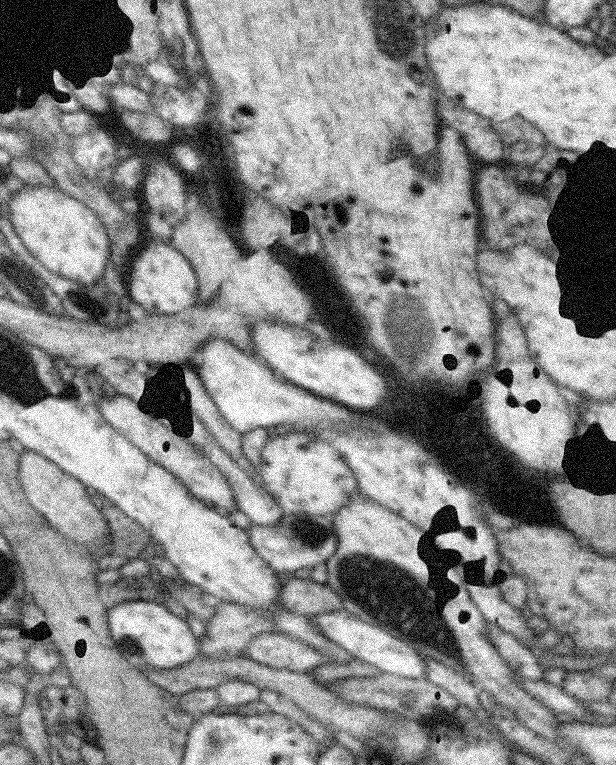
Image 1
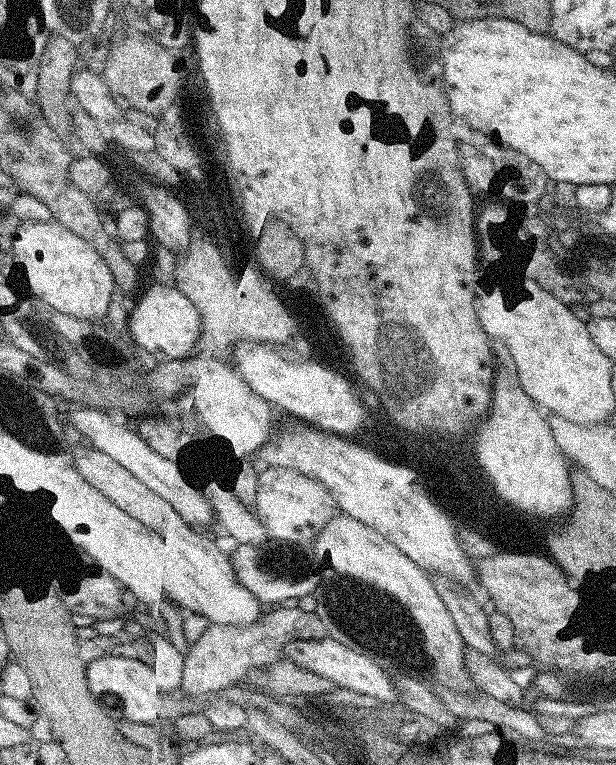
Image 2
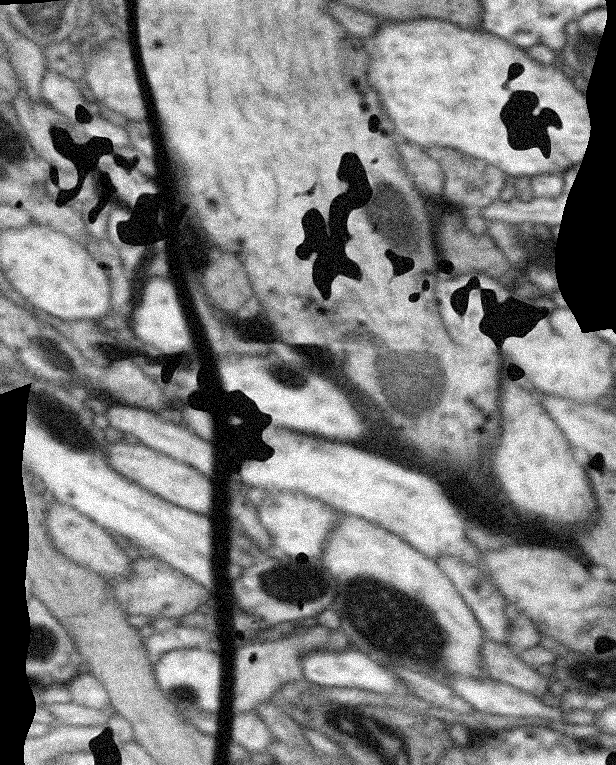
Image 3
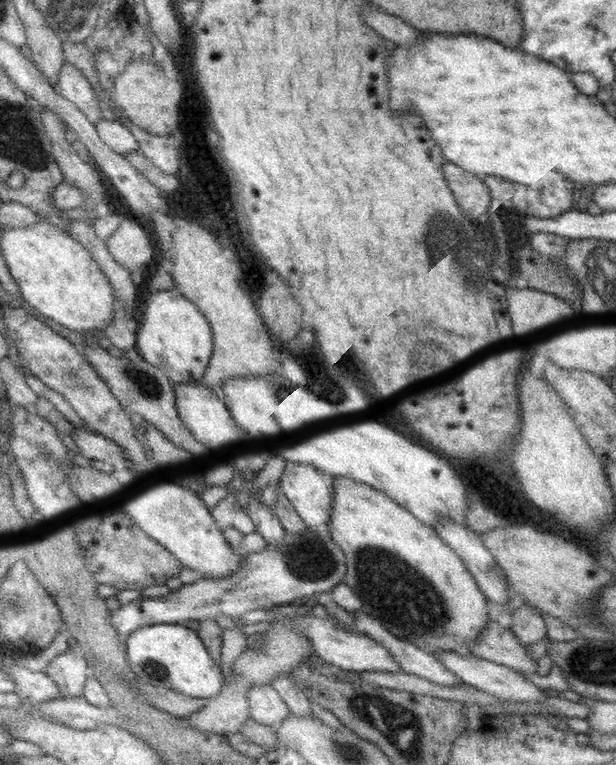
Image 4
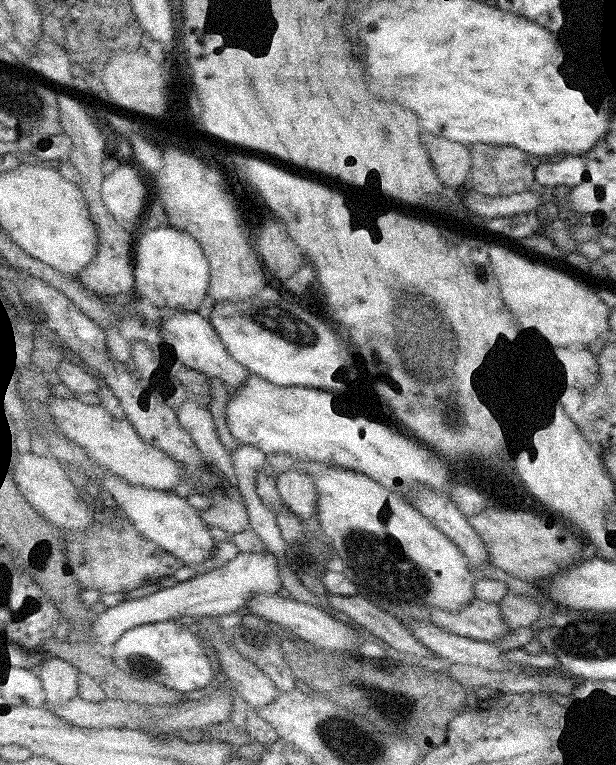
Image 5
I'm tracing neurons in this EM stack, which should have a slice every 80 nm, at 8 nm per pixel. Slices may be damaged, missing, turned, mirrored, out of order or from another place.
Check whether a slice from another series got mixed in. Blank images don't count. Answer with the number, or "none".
none

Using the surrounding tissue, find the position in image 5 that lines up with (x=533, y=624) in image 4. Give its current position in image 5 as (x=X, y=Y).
(x=529, y=603)

